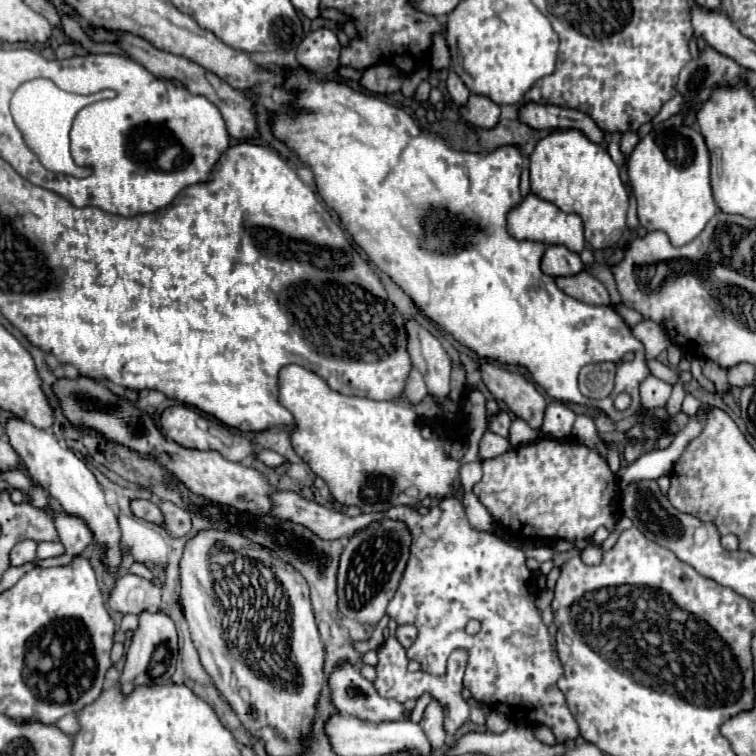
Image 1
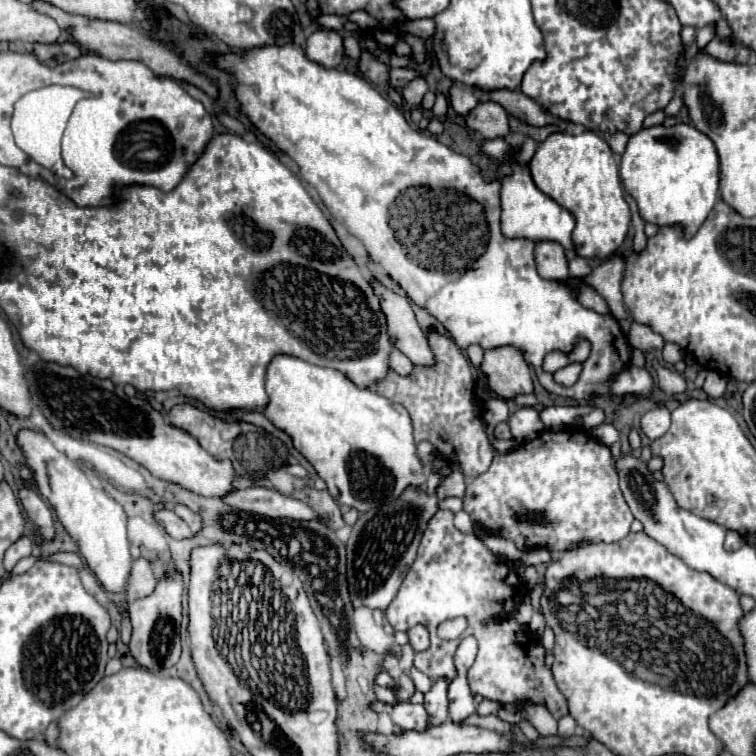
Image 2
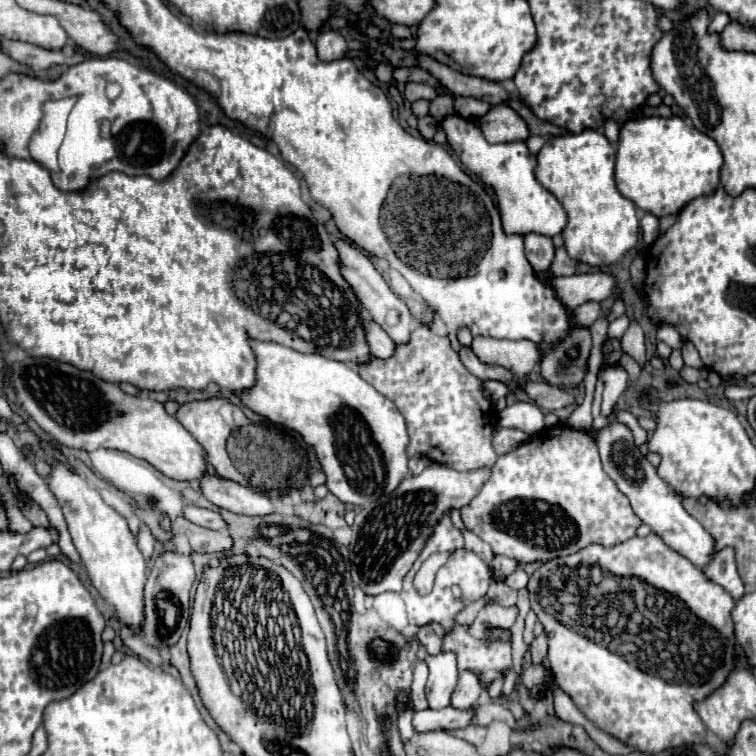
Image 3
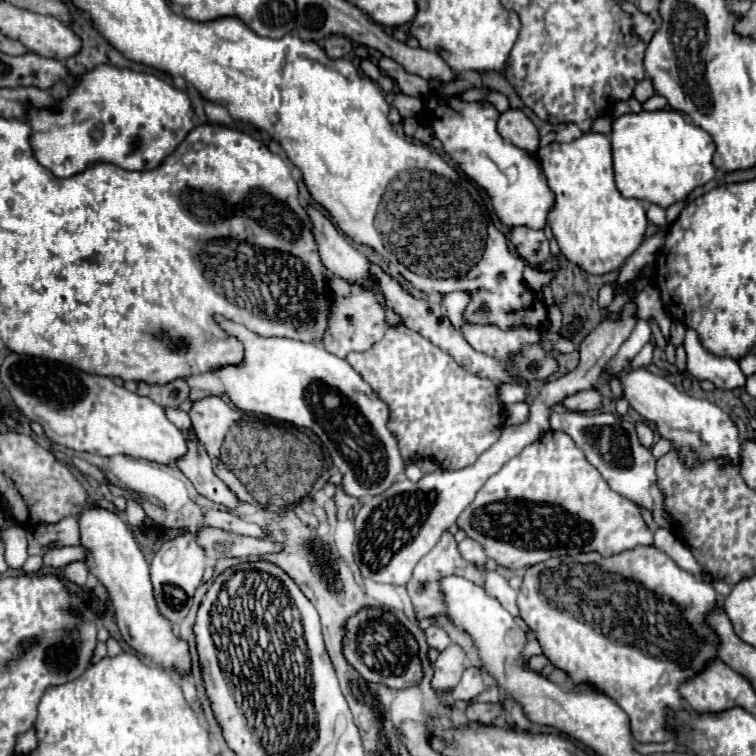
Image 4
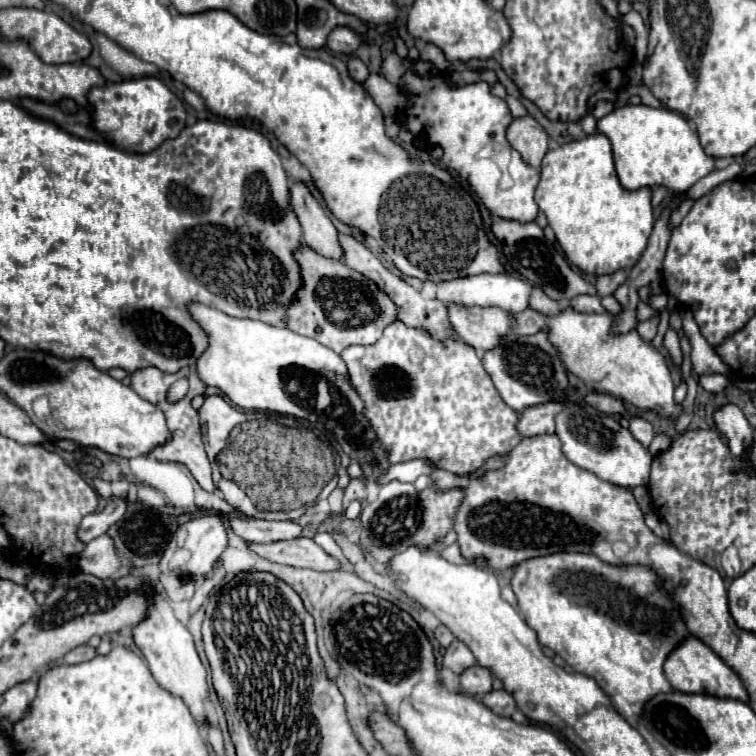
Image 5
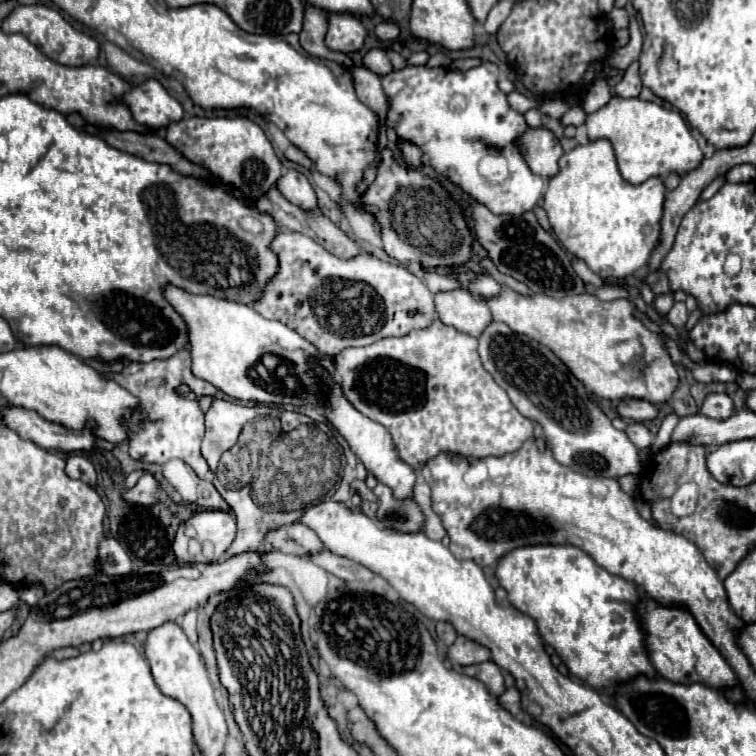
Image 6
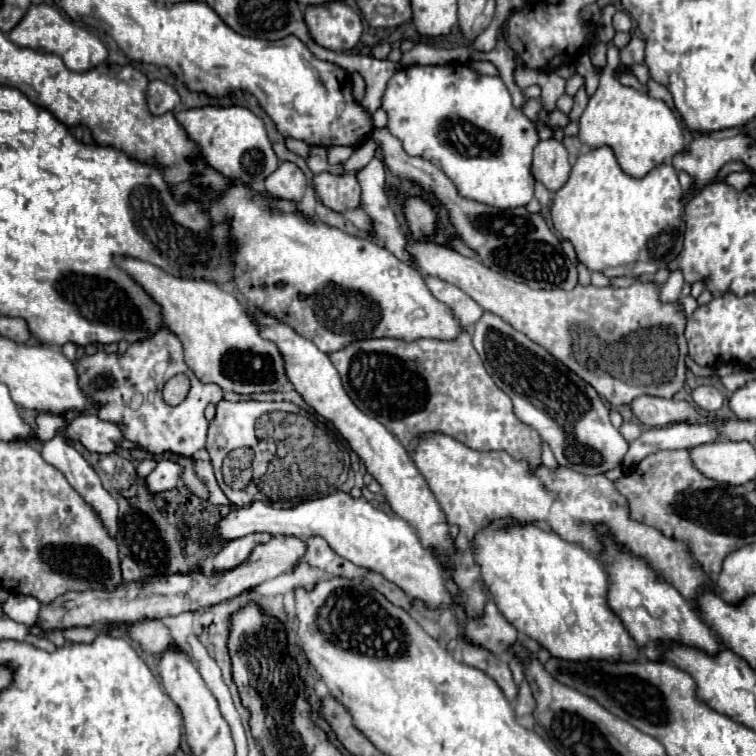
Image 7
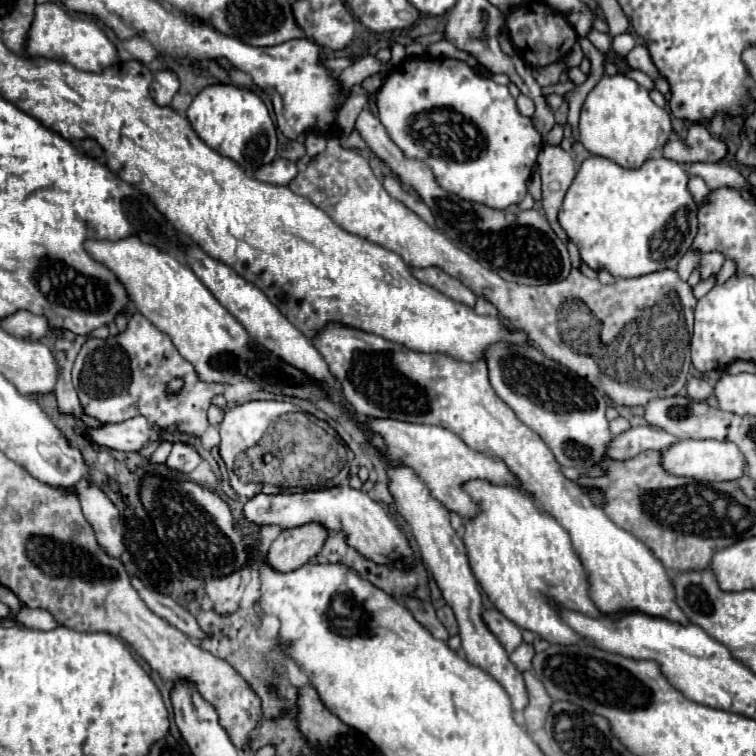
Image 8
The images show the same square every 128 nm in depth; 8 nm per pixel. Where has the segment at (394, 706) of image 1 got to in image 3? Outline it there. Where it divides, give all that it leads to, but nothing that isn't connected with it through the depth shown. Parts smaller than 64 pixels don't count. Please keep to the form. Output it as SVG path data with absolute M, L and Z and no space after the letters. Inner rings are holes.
M440 708L440 710L422 710L414 712L412 724L418 732L428 730L452 730L452 728L466 728L472 724L474 708L458 710L458 708Z

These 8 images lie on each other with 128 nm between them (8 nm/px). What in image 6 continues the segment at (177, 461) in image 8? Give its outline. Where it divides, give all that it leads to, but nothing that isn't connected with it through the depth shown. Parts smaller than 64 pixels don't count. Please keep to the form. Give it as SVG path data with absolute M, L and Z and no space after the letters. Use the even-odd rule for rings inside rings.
M146 472L138 480L138 484L134 488L130 488L130 490L124 492L124 500L126 502L134 502L134 504L146 504L146 506L150 506L150 504L158 502L160 494L162 494L162 490L160 490L158 480L154 478L154 474Z

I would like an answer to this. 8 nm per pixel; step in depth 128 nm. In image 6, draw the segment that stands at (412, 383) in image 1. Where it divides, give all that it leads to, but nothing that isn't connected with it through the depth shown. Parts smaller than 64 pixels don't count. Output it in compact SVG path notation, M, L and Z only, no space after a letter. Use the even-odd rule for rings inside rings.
M280 230L274 236L270 248L278 256L278 270L276 276L268 280L268 288L264 288L260 300L256 300L252 306L264 318L278 320L296 330L308 342L316 344L320 354L336 356L350 346L368 346L386 336L406 336L412 330L428 328L436 316L434 294L416 274L400 264L384 262L368 252L360 252L348 260L342 260L328 252L324 246L316 244L312 238L290 230Z

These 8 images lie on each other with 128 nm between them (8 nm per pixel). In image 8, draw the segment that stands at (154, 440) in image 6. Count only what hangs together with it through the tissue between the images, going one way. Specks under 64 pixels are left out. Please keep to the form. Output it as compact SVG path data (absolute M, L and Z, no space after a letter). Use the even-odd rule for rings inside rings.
M134 312L128 318L124 332L108 336L106 340L94 336L86 338L72 368L72 384L78 392L84 414L104 424L124 422L132 416L146 416L150 424L162 428L178 424L178 430L194 436L206 432L206 410L210 408L210 400L224 392L222 384L202 382L192 364L178 354L168 334L160 332L140 312ZM174 378L184 380L184 386L178 392L168 390L168 382Z

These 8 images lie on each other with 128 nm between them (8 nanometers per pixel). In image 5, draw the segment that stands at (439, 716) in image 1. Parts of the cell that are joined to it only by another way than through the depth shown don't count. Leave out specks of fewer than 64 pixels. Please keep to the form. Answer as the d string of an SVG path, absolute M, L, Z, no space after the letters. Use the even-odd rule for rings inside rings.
M454 640L446 648L446 654L442 658L442 666L450 668L454 674L462 674L466 668L470 668L474 664L476 664L476 658L468 650L468 646L464 642L460 642L460 640Z

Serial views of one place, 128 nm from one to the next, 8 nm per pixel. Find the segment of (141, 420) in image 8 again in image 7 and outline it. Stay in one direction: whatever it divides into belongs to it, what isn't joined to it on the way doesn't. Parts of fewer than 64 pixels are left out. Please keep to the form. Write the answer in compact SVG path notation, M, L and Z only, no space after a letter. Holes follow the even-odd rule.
M84 414L66 424L66 438L82 442L90 452L110 454L122 444L124 434L118 424L104 422L96 414Z

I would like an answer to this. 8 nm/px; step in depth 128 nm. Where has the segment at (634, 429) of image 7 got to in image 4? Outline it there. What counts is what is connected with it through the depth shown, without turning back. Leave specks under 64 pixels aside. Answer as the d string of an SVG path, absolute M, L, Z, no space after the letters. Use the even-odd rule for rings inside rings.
M636 422L636 432L638 432L638 440L642 442L642 446L646 446L646 448L650 448L652 446L652 438L654 438L654 434L652 434L652 430L650 430L650 426L646 424L646 422Z

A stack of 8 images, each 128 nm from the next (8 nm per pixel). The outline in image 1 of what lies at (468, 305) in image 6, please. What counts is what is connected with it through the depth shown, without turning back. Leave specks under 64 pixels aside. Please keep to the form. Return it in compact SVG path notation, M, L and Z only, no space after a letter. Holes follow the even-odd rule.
M484 362L482 380L490 390L490 394L496 400L504 402L508 410L524 418L536 430L542 426L546 408L544 396L536 390L536 386L530 380L526 380L524 374L512 372L494 362Z

